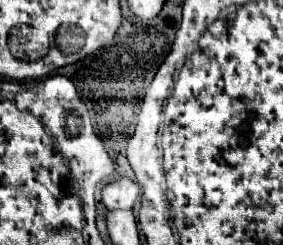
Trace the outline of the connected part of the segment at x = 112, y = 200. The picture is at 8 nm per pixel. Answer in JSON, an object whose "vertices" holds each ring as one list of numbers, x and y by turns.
{"vertices":[[121,177,103,187,103,203,107,209,133,209,141,189,135,181]]}

